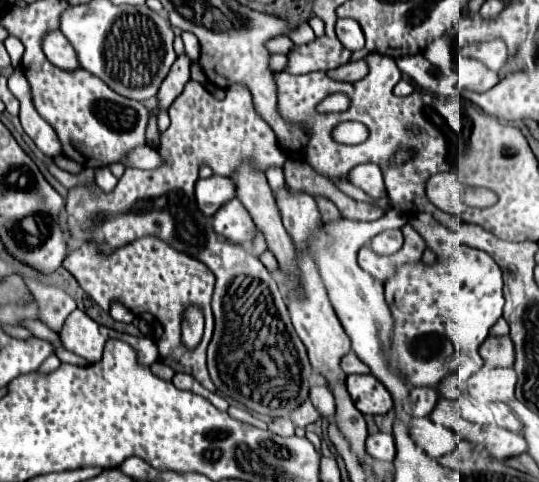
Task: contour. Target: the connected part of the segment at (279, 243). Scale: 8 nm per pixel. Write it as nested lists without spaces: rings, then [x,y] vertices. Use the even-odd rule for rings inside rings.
[[[242,167],[234,177],[232,177],[238,185],[238,199],[244,203],[244,207],[248,209],[248,213],[252,215],[256,227],[264,233],[266,237],[266,243],[268,243],[268,249],[276,255],[278,263],[288,271],[288,273],[296,273],[294,269],[294,245],[290,241],[290,235],[286,233],[284,225],[282,225],[282,217],[280,217],[280,209],[276,205],[276,199],[274,195],[270,193],[270,187],[268,187],[268,181],[264,179],[262,173],[258,171],[252,171],[248,167]]]

